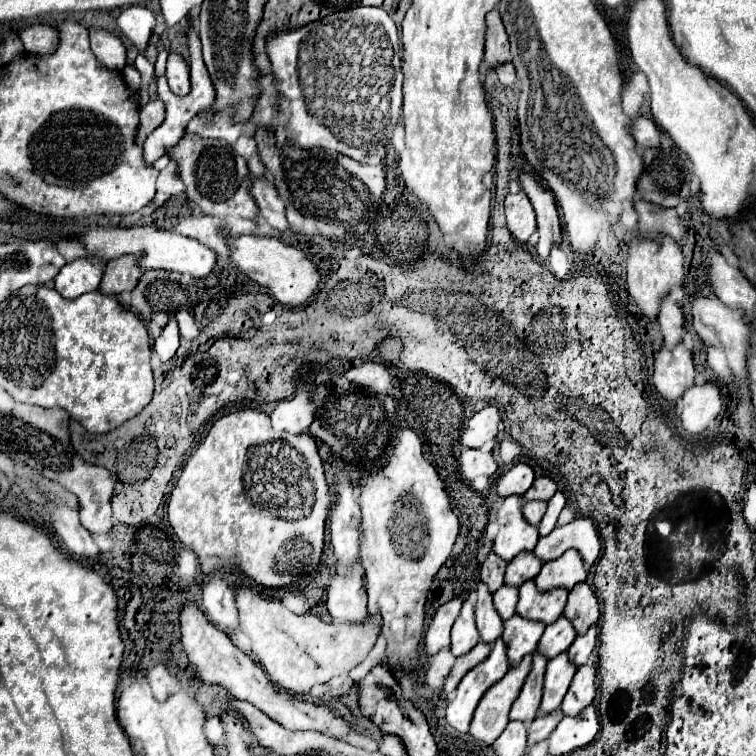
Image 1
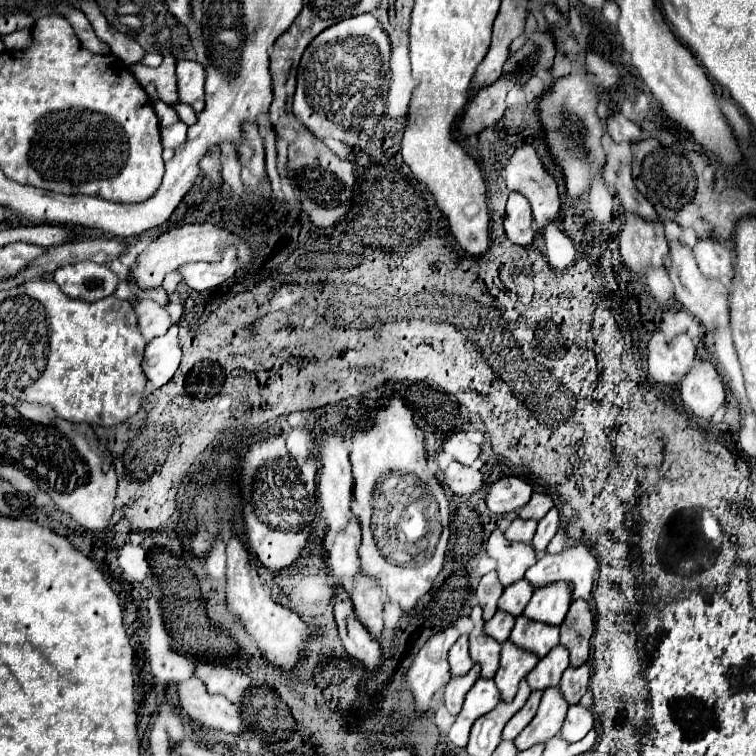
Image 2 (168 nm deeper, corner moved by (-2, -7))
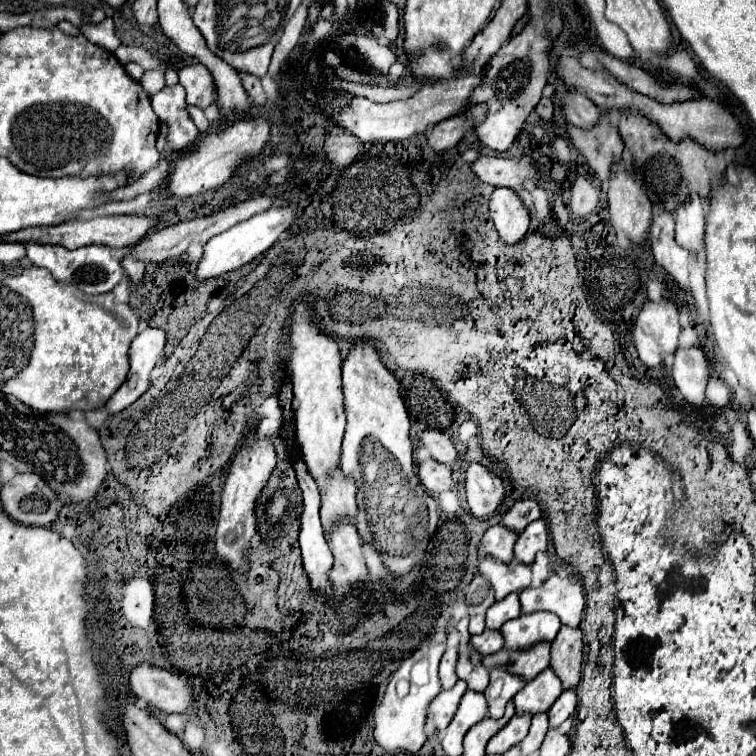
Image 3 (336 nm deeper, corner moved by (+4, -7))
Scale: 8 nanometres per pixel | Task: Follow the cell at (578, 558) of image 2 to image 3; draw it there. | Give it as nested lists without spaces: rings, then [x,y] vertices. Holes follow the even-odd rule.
[[[553,575],[537,589],[527,589],[519,595],[521,613],[549,611],[555,613],[563,625],[579,627],[585,607],[585,593],[579,583],[571,583],[559,575]]]

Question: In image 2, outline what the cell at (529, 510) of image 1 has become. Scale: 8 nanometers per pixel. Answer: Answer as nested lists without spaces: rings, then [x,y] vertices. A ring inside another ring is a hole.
[[[513,519],[511,525],[507,527],[505,531],[505,537],[509,541],[523,541],[523,543],[531,543],[533,535],[535,535],[535,529],[537,529],[537,521],[535,519]]]

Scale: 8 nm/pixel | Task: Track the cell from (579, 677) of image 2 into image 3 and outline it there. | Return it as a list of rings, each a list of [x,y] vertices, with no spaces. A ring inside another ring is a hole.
[[[563,691],[563,695],[553,703],[551,711],[547,711],[549,715],[549,727],[559,727],[567,717],[571,717],[575,713],[577,707],[577,695],[575,691]]]

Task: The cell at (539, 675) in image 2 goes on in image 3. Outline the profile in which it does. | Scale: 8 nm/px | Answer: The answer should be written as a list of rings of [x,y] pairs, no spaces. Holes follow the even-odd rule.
[[[551,669],[543,671],[535,683],[527,683],[523,691],[519,691],[513,699],[517,715],[535,715],[535,713],[547,713],[551,709],[551,703],[557,701],[563,687],[559,679],[555,679],[555,673]]]

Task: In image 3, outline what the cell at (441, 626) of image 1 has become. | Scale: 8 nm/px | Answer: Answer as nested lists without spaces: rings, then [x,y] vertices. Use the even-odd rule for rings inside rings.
[[[445,643],[437,645],[425,645],[413,653],[413,657],[405,659],[403,665],[393,673],[393,679],[387,685],[385,697],[381,705],[375,709],[373,715],[373,737],[379,747],[383,747],[387,753],[417,753],[427,735],[425,735],[425,715],[429,703],[437,697],[441,691],[441,683],[437,677],[439,659],[445,651]]]

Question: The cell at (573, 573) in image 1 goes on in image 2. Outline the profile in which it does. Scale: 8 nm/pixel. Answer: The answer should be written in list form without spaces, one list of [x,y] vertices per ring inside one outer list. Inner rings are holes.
[[[555,581],[545,587],[537,587],[523,615],[529,619],[537,619],[549,625],[561,625],[565,613],[571,605],[573,585],[569,581]]]

